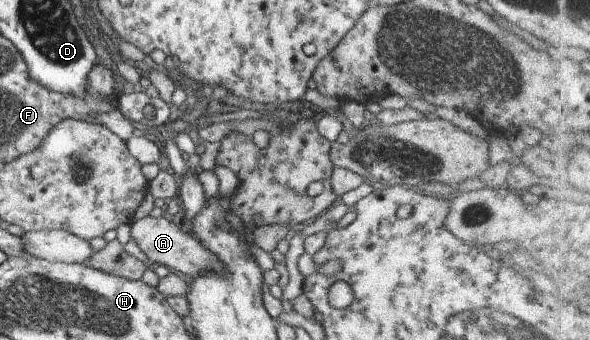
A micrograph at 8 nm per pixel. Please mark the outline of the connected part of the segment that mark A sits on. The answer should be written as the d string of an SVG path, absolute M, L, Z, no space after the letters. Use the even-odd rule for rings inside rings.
M144 217L129 223L129 238L146 256L150 267L163 265L165 268L178 272L187 279L195 277L206 271L214 271L223 275L223 267L217 262L216 257L203 247L191 234L187 234L178 228L178 224L159 217Z

